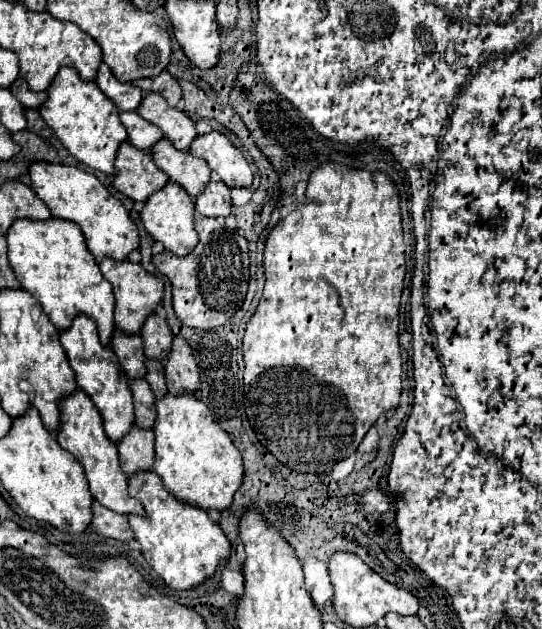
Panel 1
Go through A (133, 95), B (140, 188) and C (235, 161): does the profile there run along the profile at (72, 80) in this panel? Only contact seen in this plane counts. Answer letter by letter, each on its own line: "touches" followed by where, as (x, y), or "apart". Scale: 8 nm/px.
A: touches (106, 96)
B: touches (115, 157)
C: apart

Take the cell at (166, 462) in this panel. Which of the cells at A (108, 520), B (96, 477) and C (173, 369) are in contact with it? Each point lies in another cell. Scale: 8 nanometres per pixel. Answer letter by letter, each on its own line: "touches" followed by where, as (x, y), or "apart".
A: apart
B: apart
C: touches (181, 392)

